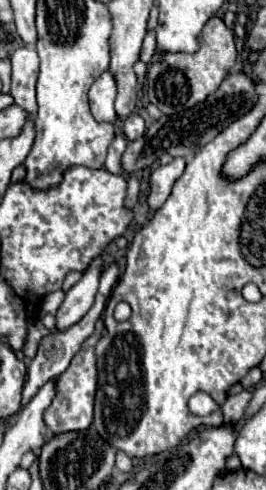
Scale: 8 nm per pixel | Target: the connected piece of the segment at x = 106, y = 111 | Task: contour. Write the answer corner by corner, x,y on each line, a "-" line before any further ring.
108,71
102,73
94,81
94,85
88,91
88,99
90,99
92,117
96,121
100,121
100,123
114,123
116,121
116,111
114,111
116,81

